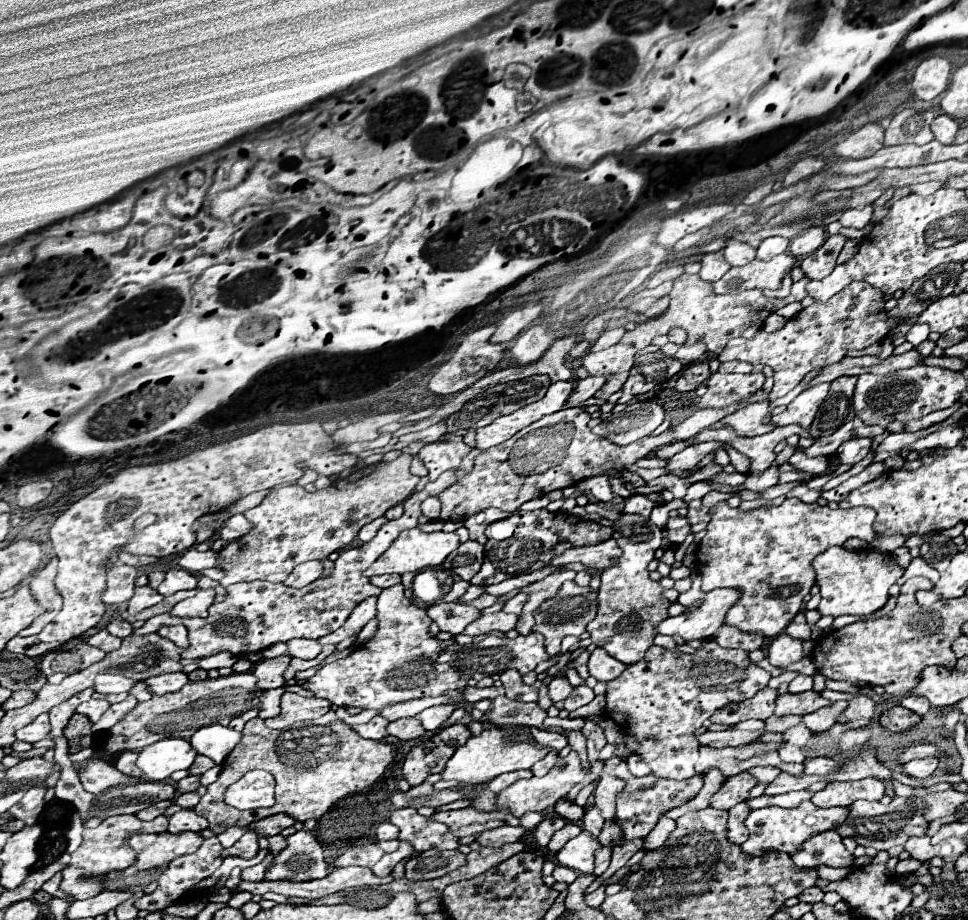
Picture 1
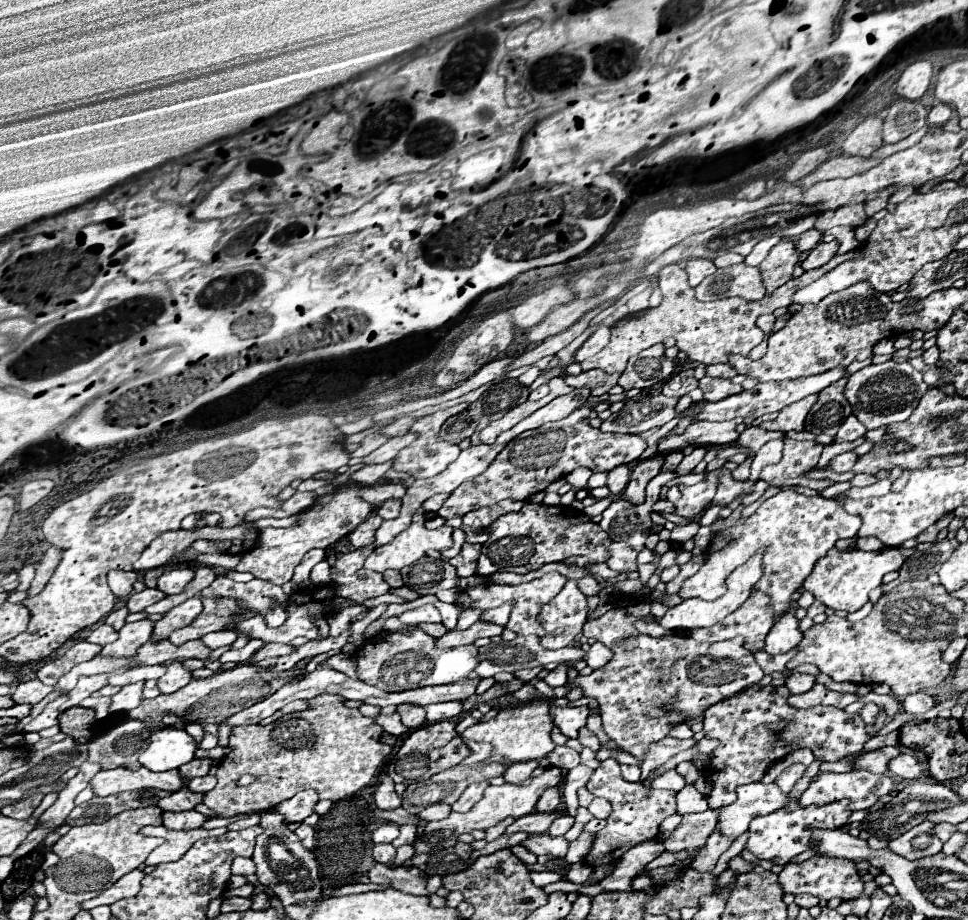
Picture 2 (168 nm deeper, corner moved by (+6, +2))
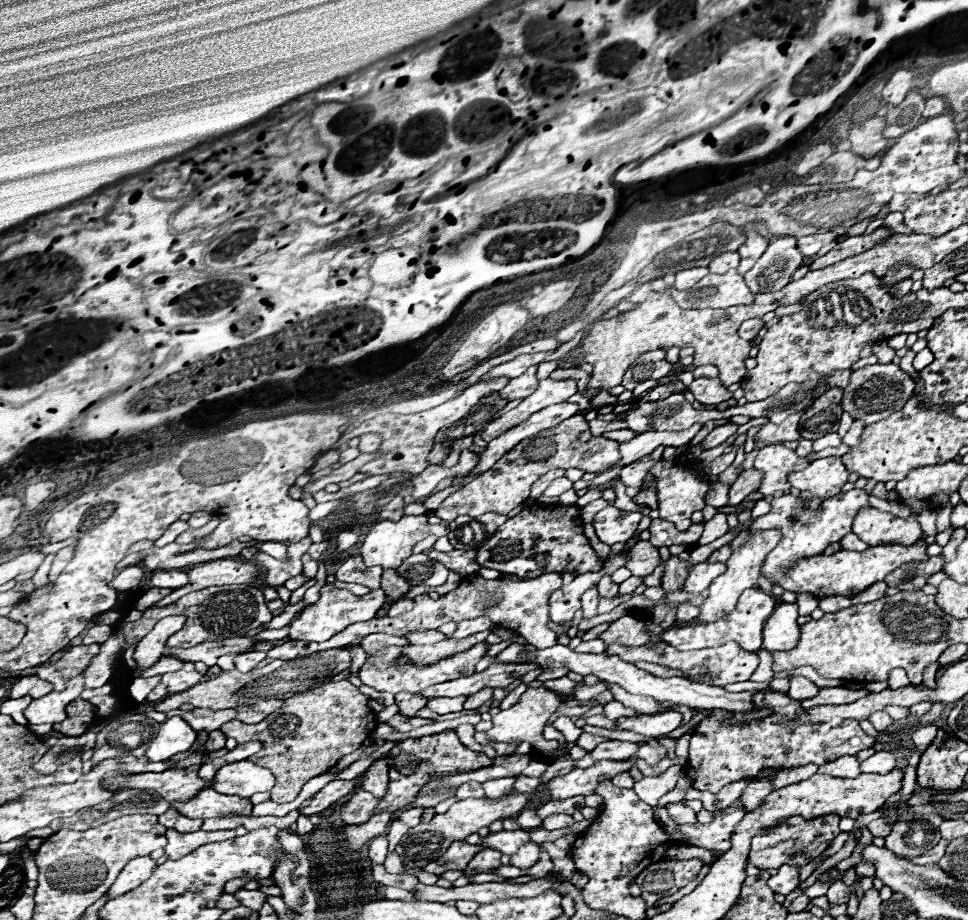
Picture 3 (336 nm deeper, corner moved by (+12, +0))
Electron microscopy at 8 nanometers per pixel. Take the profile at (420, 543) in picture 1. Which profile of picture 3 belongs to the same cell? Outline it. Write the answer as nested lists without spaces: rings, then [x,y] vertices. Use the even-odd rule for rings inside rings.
[[[404,515],[400,521],[392,523],[392,521],[378,521],[374,523],[374,527],[368,531],[364,543],[362,543],[362,549],[360,549],[360,555],[364,559],[364,565],[366,567],[382,567],[382,569],[398,569],[402,565],[402,561],[406,557],[412,555],[412,547],[422,541],[424,537],[428,537],[430,533],[434,533],[436,537],[442,537],[442,535],[448,535],[448,525],[428,525],[428,517],[426,515]]]

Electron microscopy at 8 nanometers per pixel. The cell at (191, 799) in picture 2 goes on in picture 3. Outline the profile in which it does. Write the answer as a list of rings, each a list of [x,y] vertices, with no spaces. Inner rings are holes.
[[[204,787],[196,797],[186,803],[172,803],[172,807],[192,819],[208,819],[208,817],[222,817],[230,813],[250,815],[252,803],[250,799],[220,795],[212,787]]]

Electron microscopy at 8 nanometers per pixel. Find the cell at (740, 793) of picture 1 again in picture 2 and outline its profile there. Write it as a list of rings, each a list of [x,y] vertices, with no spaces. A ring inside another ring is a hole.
[[[752,685],[742,695],[720,701],[704,713],[704,735],[720,741],[710,755],[711,765],[704,769],[706,779],[712,783],[712,791],[708,795],[710,809],[734,803],[736,787],[760,781],[772,763],[780,761],[794,749],[808,747],[820,761],[840,761],[864,749],[870,735],[860,715],[848,715],[844,709],[824,705],[794,709],[788,705],[788,697],[790,691],[786,685]]]

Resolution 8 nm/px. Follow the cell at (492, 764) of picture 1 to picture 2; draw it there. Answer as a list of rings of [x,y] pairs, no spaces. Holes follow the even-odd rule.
[[[538,695],[526,703],[500,709],[496,717],[488,721],[480,721],[474,727],[466,729],[464,737],[474,741],[490,741],[494,745],[494,755],[502,755],[508,763],[516,761],[530,761],[530,759],[544,759],[548,753],[554,751],[554,741],[550,739],[552,731],[552,715],[550,715],[550,699]]]

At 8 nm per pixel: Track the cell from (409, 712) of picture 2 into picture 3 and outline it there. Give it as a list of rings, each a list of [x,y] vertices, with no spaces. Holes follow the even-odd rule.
[[[398,693],[396,695],[396,705],[400,707],[400,713],[406,717],[414,717],[422,707],[426,707],[426,699],[416,693]]]

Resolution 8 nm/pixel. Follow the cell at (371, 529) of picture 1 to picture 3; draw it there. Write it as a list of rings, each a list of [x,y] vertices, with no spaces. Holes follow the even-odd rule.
[[[358,529],[340,531],[340,535],[338,535],[338,551],[346,551],[346,549],[354,547],[358,543],[358,537],[360,537]]]

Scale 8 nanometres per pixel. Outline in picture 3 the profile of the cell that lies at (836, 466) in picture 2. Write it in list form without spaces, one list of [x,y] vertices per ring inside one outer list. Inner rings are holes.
[[[826,457],[812,461],[806,469],[788,475],[788,483],[802,491],[802,499],[816,507],[820,501],[838,495],[840,487],[846,483],[848,471],[840,457]]]

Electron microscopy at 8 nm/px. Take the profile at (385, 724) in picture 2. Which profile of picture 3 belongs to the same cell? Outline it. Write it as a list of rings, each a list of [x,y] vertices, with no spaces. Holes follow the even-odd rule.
[[[394,715],[392,719],[388,719],[388,725],[394,729],[394,731],[400,731],[400,733],[406,733],[406,731],[412,731],[420,725],[426,725],[426,723],[432,723],[428,719],[420,719],[420,717],[404,717],[404,715]]]

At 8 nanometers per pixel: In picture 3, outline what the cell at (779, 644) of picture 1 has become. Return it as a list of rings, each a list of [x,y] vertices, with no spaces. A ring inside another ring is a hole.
[[[780,603],[764,625],[762,647],[770,653],[794,649],[798,645],[798,637],[800,637],[800,627],[798,627],[796,619],[798,619],[798,605]]]

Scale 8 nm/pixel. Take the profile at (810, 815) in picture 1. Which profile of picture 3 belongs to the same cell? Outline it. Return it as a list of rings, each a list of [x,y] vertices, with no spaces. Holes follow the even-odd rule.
[[[800,815],[784,819],[774,827],[766,827],[760,835],[752,837],[752,849],[748,855],[748,863],[756,865],[758,869],[778,869],[784,863],[792,863],[804,867],[808,861],[818,857],[828,843],[840,833],[838,829],[838,815],[822,815],[814,819],[804,819]]]

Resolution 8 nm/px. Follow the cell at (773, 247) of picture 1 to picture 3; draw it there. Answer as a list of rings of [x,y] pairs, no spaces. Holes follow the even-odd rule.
[[[748,231],[746,233],[746,243],[738,249],[740,253],[740,265],[738,265],[738,271],[744,275],[748,269],[754,267],[754,263],[760,259],[760,255],[766,251],[768,247],[768,239],[754,233],[754,231]]]

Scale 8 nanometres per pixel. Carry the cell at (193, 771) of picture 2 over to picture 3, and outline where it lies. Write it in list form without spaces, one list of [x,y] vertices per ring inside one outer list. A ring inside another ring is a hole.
[[[214,731],[208,741],[204,743],[204,753],[214,753],[214,751],[220,751],[224,749],[224,743],[226,743],[226,737],[220,733],[220,731]]]

